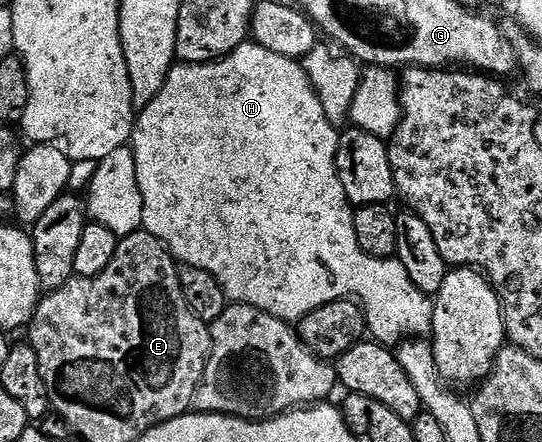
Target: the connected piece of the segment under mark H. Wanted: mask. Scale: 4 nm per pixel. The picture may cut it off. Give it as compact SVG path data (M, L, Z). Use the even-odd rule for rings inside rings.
M247 42L221 60L209 60L207 64L175 63L166 75L160 94L156 94L156 98L152 98L152 102L148 102L148 106L137 113L134 121L132 151L136 158L136 182L140 182L140 198L144 198L142 228L158 239L179 265L187 264L208 270L208 274L220 282L233 303L247 304L281 320L297 322L332 300L353 298L362 305L369 335L377 343L397 346L407 338L425 337L432 329L434 300L413 284L412 278L408 278L408 270L404 270L397 258L372 258L372 254L360 250L360 242L356 242L354 208L344 194L344 186L340 186L336 166L339 135L339 129L324 114L320 98L305 67L292 58L284 58L284 54L272 54L272 50L264 50L264 46Z

